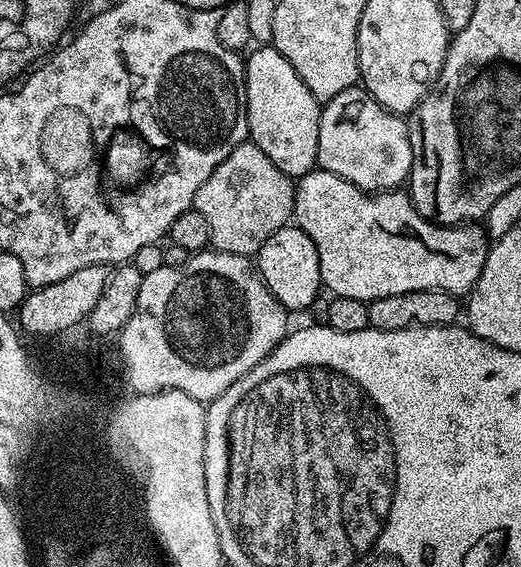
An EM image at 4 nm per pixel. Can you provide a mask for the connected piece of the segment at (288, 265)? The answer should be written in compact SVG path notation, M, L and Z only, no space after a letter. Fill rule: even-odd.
M285 226L270 234L254 257L254 267L271 290L272 297L289 313L295 314L310 307L316 295L322 292L318 250L314 250L314 242L310 242L308 235L295 226Z

